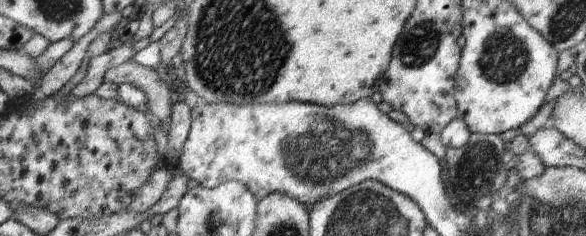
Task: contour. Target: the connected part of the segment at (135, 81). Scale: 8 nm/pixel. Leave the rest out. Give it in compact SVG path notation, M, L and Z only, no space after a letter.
M133 59L117 67L112 67L103 75L103 82L110 82L117 86L122 84L132 84L145 91L147 95L147 105L151 109L153 116L168 129L170 127L170 116L172 113L170 91L163 75L156 74Z

